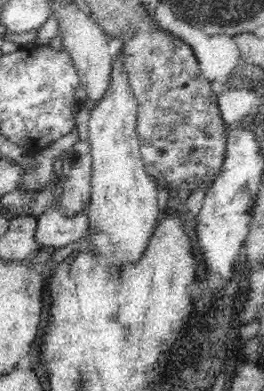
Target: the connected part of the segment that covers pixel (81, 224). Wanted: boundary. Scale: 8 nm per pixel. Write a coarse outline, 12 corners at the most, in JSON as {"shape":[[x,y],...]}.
{"shape":[[88,206],[75,218],[60,208],[38,219],[39,246],[65,248],[89,226]]}

